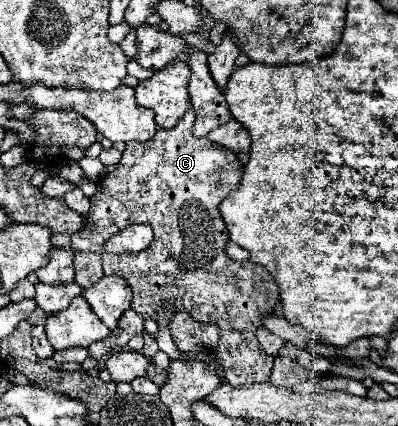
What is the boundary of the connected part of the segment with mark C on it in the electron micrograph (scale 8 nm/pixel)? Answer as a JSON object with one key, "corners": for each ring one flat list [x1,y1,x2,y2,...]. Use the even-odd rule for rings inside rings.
{"corners":[[189,108,173,128,159,128,153,140,127,142,127,150,123,152,119,166,97,182,97,192,91,196,89,232,73,234,73,248,81,252,101,252,105,276,121,276,129,284,133,290,131,308,137,310,137,314,157,320,163,304,169,304,175,312,189,312,199,322,217,324,219,346,215,352,223,366,227,384,249,386,267,382,273,370,273,356,261,348,255,332,263,326,261,320,273,314,279,302,279,286,263,266,253,262,235,262,225,254,227,228,219,214,219,204,237,188,243,166,231,150,211,144,207,138,195,138,191,132,193,122,195,112],[133,224,149,224,153,228,153,242,137,254,107,252,105,242]]}

